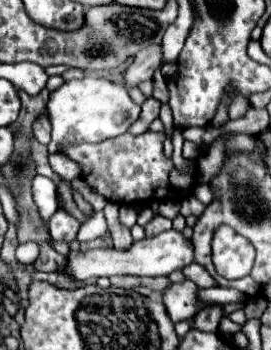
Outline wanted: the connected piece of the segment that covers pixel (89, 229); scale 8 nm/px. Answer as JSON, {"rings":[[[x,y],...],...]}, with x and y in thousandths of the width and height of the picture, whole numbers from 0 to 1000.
{"rings":[[[373,600],[373,606],[351,606],[343,623],[328,623],[314,640],[299,640],[284,686],[292,691],[328,691],[328,686],[351,686],[351,680],[380,674],[387,663],[395,663],[395,629],[387,629],[380,600]]]}

